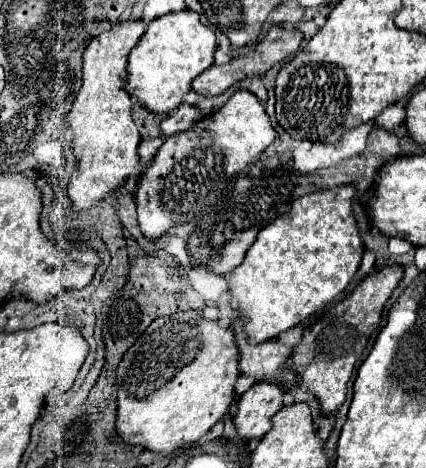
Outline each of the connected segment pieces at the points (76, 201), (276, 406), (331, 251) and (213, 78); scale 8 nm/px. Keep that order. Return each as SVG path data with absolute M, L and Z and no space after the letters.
M120 20L112 30L96 36L84 50L82 88L66 116L74 132L72 150L76 156L76 173L68 184L68 196L76 212L98 206L112 190L122 186L130 176L138 176L140 156L136 152L140 132L132 122L132 98L126 92L128 54L144 34L142 20Z
M270 382L254 384L246 394L238 398L238 410L234 414L234 426L242 440L260 440L270 428L270 418L282 408L284 392Z
M336 186L300 196L290 212L264 226L244 262L228 276L230 304L244 318L244 332L250 344L272 340L324 308L354 278L364 246L352 216L352 186Z
M282 30L282 36L276 40L276 42L260 42L250 54L246 56L240 56L240 58L234 58L230 60L228 64L224 66L212 66L208 70L204 70L200 76L196 76L196 80L192 82L192 90L198 92L200 96L206 96L206 98L214 98L214 96L220 96L224 90L228 90L230 86L234 86L236 82L248 78L248 76L264 76L274 64L282 62L284 58L288 58L290 54L298 52L302 44L302 34L298 30Z

